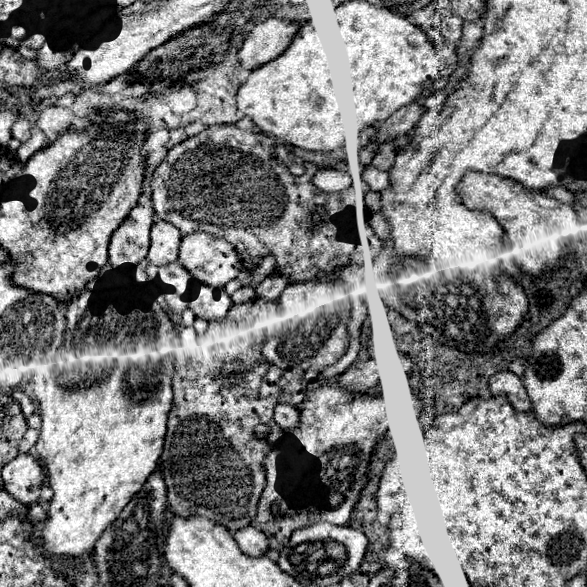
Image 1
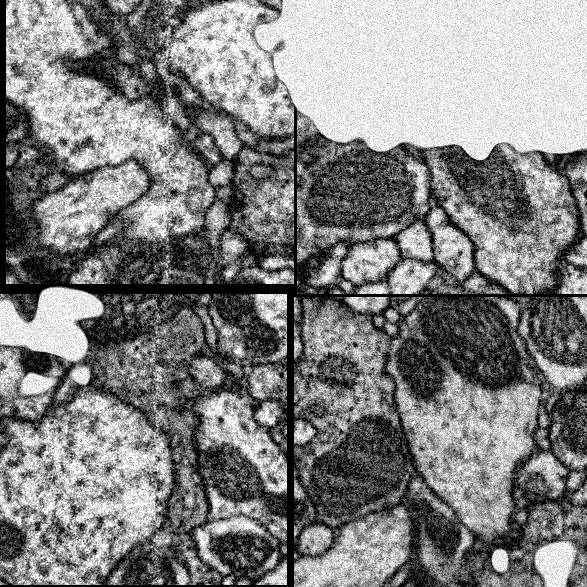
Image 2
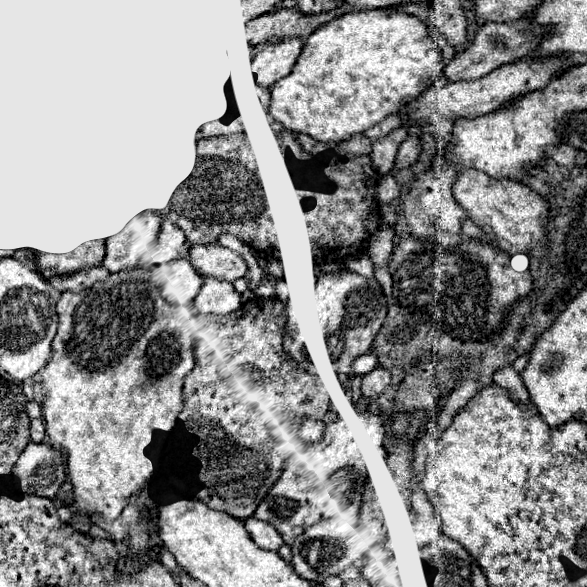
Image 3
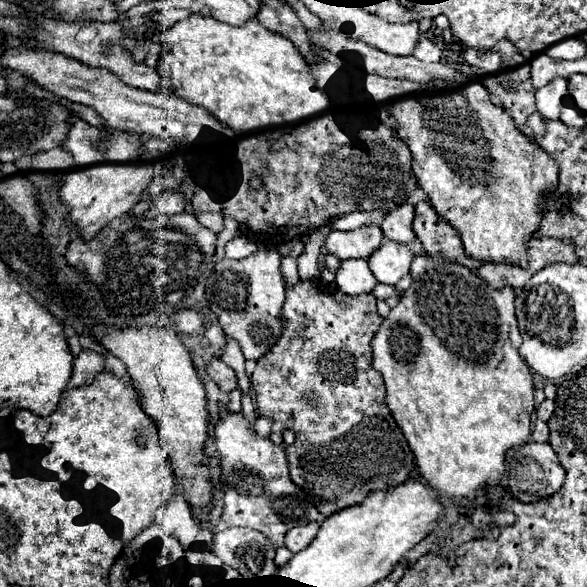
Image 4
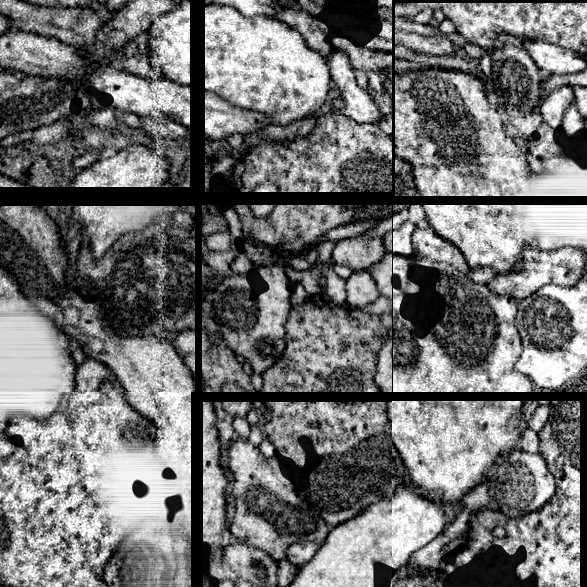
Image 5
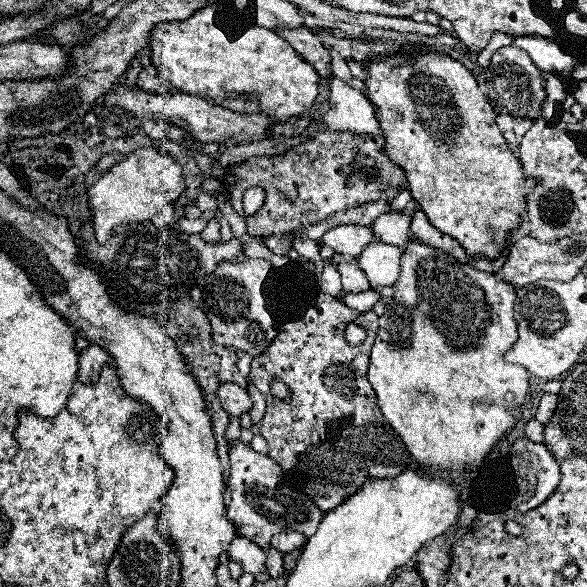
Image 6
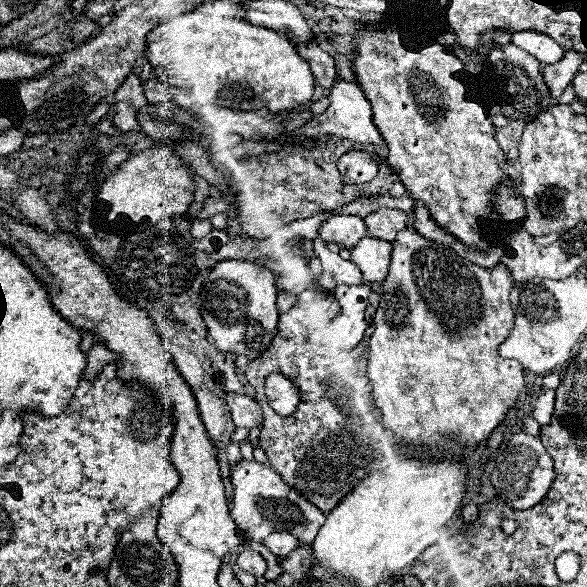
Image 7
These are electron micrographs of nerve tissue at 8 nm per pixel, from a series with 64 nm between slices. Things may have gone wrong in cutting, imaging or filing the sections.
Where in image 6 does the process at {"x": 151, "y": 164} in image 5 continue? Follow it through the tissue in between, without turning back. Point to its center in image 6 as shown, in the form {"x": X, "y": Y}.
{"x": 135, "y": 189}

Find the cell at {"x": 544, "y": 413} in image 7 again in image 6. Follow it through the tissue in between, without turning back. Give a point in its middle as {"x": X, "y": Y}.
{"x": 548, "y": 405}

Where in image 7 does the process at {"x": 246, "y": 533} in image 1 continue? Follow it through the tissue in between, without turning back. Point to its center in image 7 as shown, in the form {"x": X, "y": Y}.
{"x": 280, "y": 544}

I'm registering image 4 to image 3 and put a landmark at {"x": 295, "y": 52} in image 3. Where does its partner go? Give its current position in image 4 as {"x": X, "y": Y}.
{"x": 305, "y": 61}

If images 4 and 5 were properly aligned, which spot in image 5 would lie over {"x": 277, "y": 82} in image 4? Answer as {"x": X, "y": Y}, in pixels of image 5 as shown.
{"x": 282, "y": 65}

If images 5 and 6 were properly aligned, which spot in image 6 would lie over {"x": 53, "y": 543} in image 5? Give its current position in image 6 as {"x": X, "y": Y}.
{"x": 58, "y": 544}

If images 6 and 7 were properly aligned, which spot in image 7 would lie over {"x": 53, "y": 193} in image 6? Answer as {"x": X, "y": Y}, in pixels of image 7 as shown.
{"x": 55, "y": 197}

